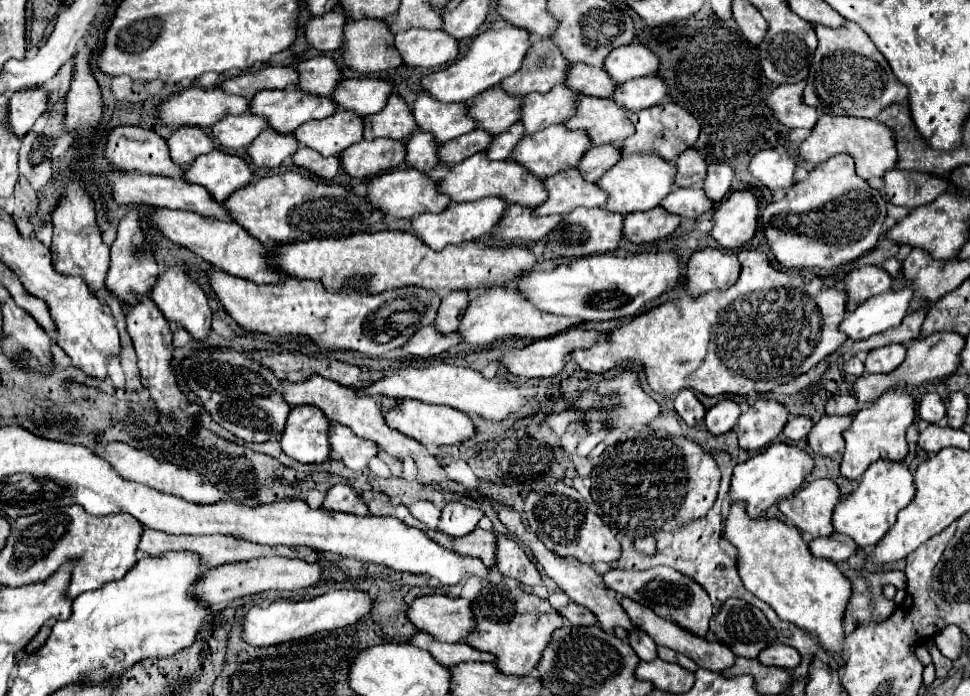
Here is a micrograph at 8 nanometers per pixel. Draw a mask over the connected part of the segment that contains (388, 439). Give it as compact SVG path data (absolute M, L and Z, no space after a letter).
M312 374L310 378L302 380L302 382L290 382L290 380L282 380L280 382L282 386L282 396L284 400L290 404L290 406L300 406L300 404L312 404L312 406L318 406L326 416L328 420L332 422L338 422L338 424L344 424L348 426L356 436L364 438L364 440L372 440L376 442L382 450L386 450L390 456L394 458L402 458L402 456L410 456L416 460L418 464L418 482L422 484L438 484L442 486L444 490L450 490L450 492L462 492L462 494L468 494L472 498L478 498L478 494L474 492L474 488L466 488L458 482L452 482L450 478L444 476L438 460L428 454L426 446L422 446L420 442L416 442L414 438L408 438L396 430L392 430L386 422L384 422L384 416L382 416L382 410L380 410L380 404L376 398L358 398L356 392L352 392L352 388L348 386L342 386L342 384L336 384L332 380L326 380L322 376L316 376Z

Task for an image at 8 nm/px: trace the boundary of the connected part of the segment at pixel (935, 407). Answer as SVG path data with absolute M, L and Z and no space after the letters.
M938 392L924 394L922 400L920 400L918 414L920 414L922 420L926 420L926 422L930 422L930 424L936 424L936 422L940 422L940 420L946 416L946 404L944 404L944 400L940 398Z

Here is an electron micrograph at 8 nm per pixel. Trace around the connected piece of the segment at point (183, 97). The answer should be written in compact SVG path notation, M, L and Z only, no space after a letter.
M186 88L172 94L160 106L160 120L170 126L214 126L228 114L250 112L250 100L238 94L228 94L222 88Z

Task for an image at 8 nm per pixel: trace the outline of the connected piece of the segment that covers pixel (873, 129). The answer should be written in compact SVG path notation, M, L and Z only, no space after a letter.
M824 114L812 128L812 134L800 144L800 156L808 164L820 164L842 152L854 158L856 174L862 176L876 190L884 187L884 172L896 168L896 140L892 136L892 128L884 128L884 124L880 124L878 120Z

